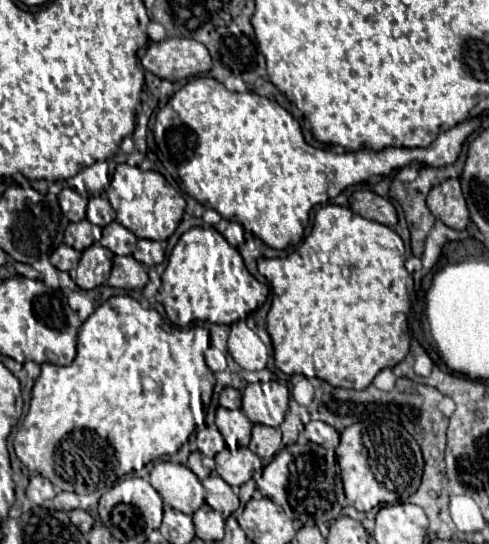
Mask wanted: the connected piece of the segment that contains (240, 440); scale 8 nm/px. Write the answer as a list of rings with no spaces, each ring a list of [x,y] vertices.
[[[218,408],[216,426],[218,426],[220,434],[224,436],[228,448],[240,448],[240,446],[248,446],[254,424],[240,410]]]

